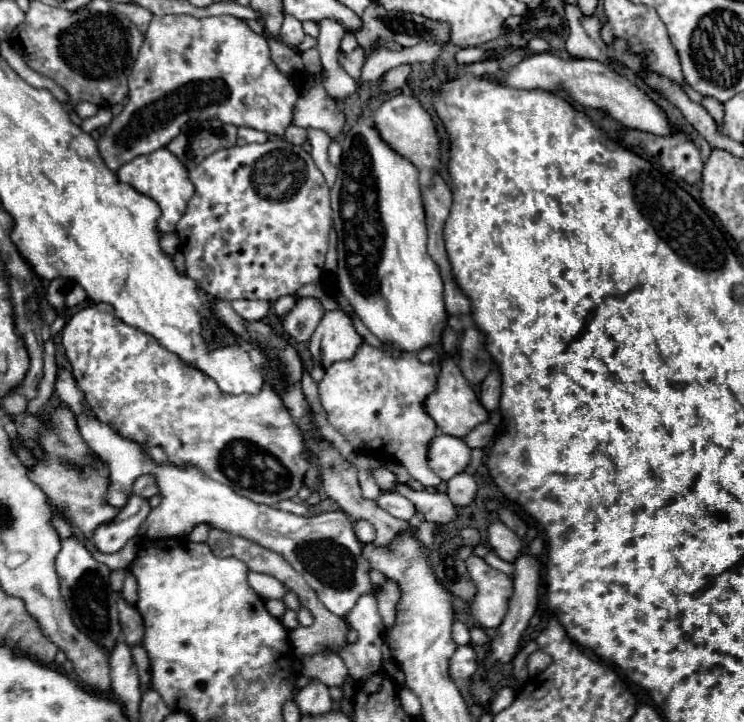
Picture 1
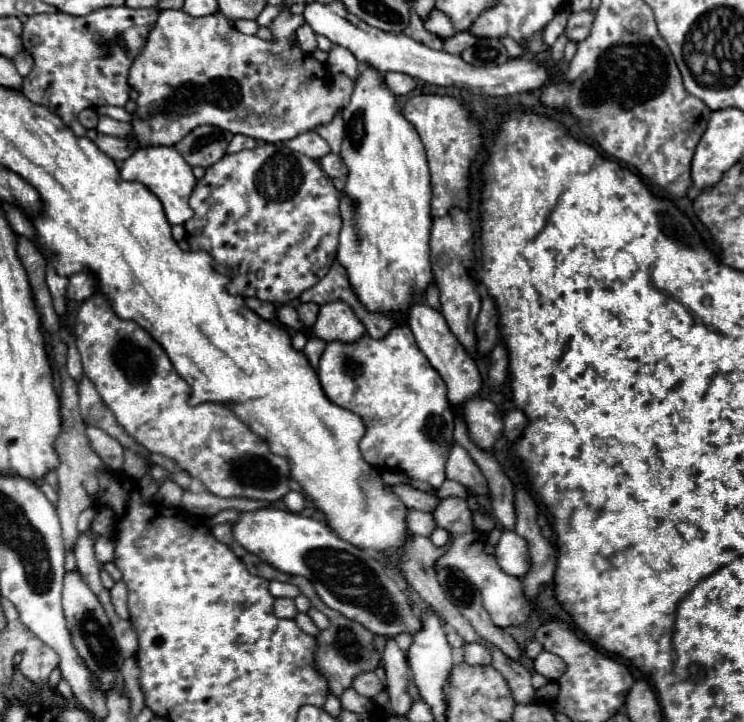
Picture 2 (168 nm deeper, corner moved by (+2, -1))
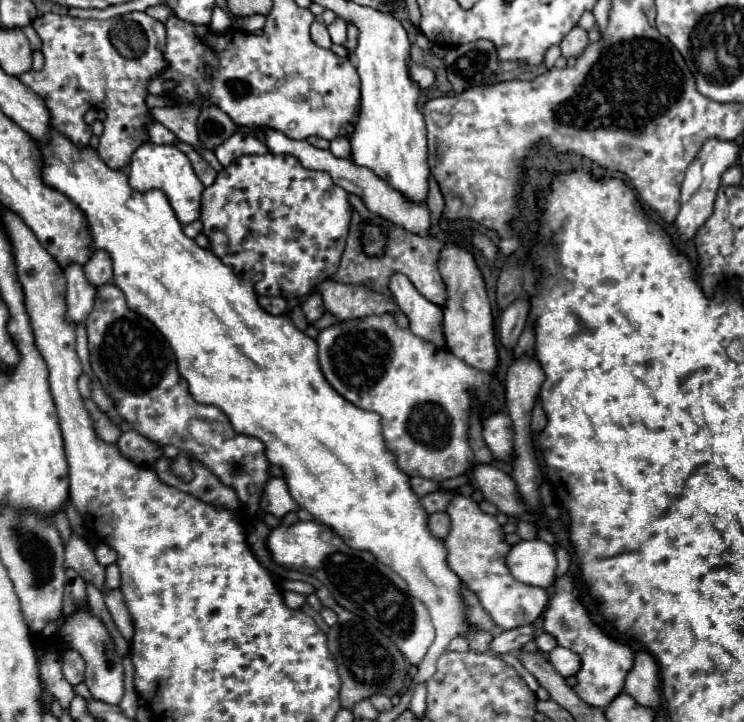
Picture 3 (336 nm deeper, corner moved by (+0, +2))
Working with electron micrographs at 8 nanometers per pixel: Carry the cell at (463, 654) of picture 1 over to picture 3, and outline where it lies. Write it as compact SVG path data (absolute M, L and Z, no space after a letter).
M520 626L508 632L502 632L492 638L490 642L490 652L492 654L510 654L518 648L522 648L526 642L534 640L534 626Z

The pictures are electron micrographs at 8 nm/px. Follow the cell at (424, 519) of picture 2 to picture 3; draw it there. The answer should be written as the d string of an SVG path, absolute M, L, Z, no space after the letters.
M434 512L428 516L428 530L436 538L446 538L450 532L450 518L446 512Z

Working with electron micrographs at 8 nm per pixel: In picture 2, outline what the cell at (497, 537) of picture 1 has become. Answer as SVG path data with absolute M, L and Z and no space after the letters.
M502 531L502 537L496 545L496 559L504 573L522 579L530 571L528 541L514 531Z

